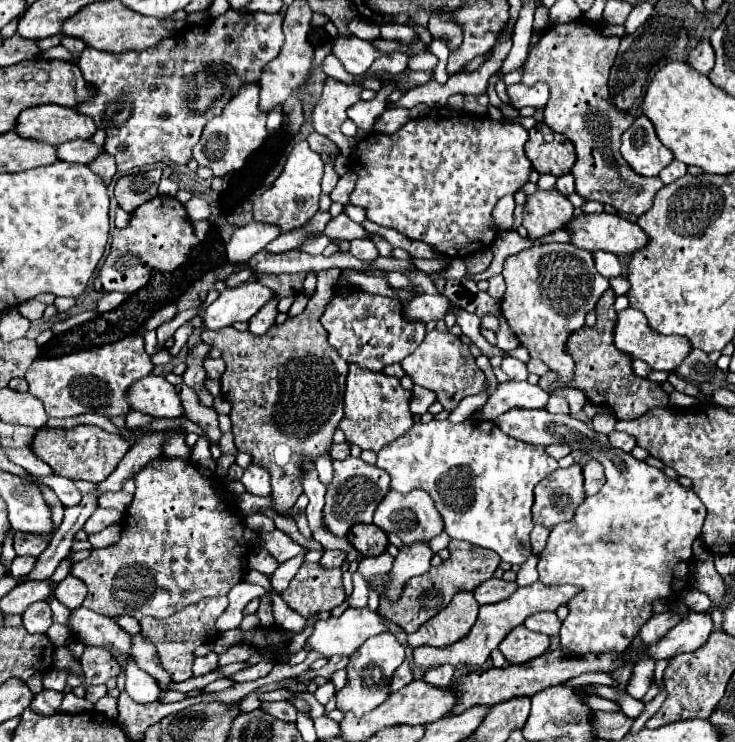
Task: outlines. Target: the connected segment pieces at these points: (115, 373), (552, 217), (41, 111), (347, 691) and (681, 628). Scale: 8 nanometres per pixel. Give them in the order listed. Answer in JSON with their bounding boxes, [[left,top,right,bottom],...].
[[26,334,154,418],[522,190,574,240],[16,104,96,144],[336,632,404,716],[648,612,714,660]]

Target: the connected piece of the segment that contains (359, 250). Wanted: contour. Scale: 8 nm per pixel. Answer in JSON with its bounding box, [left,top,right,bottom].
[350,238,378,262]

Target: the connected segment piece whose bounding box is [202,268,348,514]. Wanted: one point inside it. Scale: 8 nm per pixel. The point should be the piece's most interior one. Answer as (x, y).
(287, 386)

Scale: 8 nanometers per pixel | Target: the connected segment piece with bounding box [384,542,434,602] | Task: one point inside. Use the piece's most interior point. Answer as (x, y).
(411, 561)

